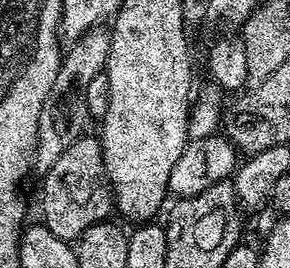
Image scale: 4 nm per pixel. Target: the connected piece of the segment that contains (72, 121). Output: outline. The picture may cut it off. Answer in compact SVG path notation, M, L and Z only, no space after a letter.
M96 26L81 39L74 41L71 48L62 53L57 78L53 81L53 87L49 89L49 95L45 98L45 106L41 106L41 114L37 122L37 146L35 147L34 167L46 170L65 154L65 150L84 135L89 115L85 102L85 90L92 78L104 71L109 58L109 46L111 45L111 33L106 27Z

